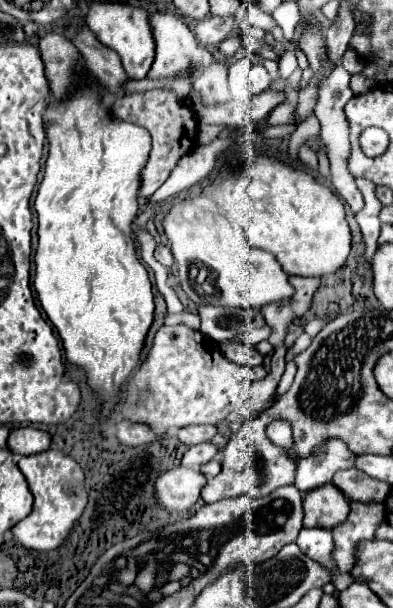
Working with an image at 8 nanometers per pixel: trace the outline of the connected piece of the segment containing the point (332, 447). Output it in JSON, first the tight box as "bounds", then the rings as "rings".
{"bounds":[294,440,356,494],"rings":[[[330,440],[325,446],[316,448],[310,456],[296,460],[294,486],[302,494],[320,488],[332,480],[334,472],[352,468],[354,458],[356,456],[352,456],[352,452],[348,452],[340,440]]]}

